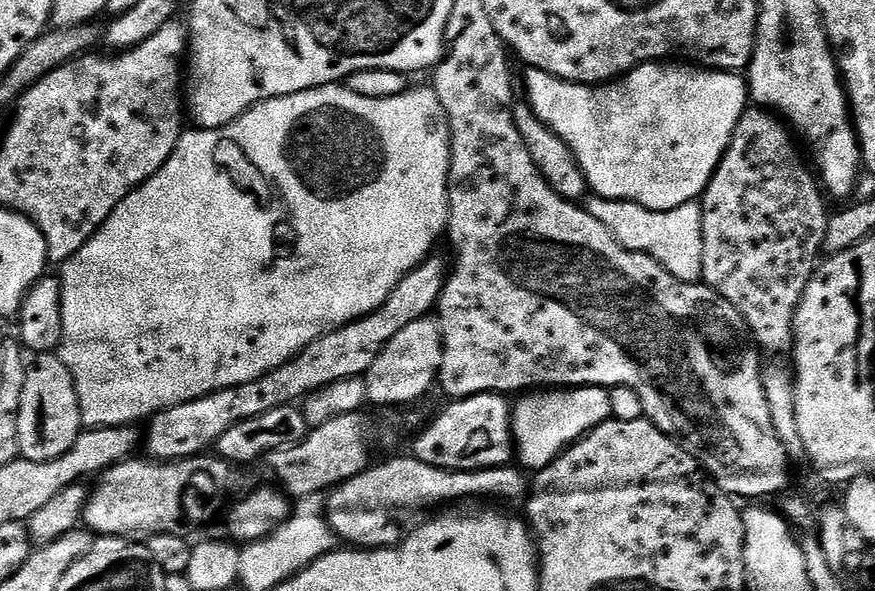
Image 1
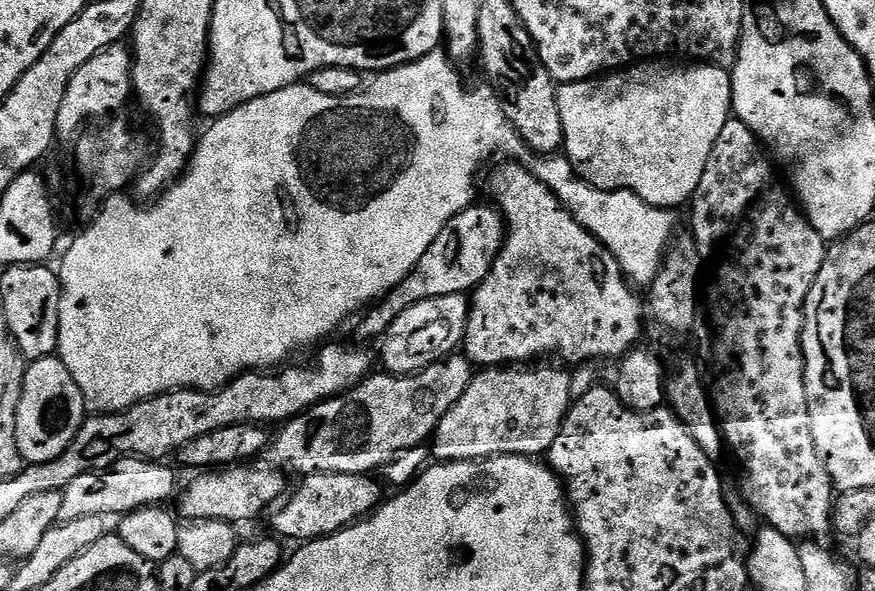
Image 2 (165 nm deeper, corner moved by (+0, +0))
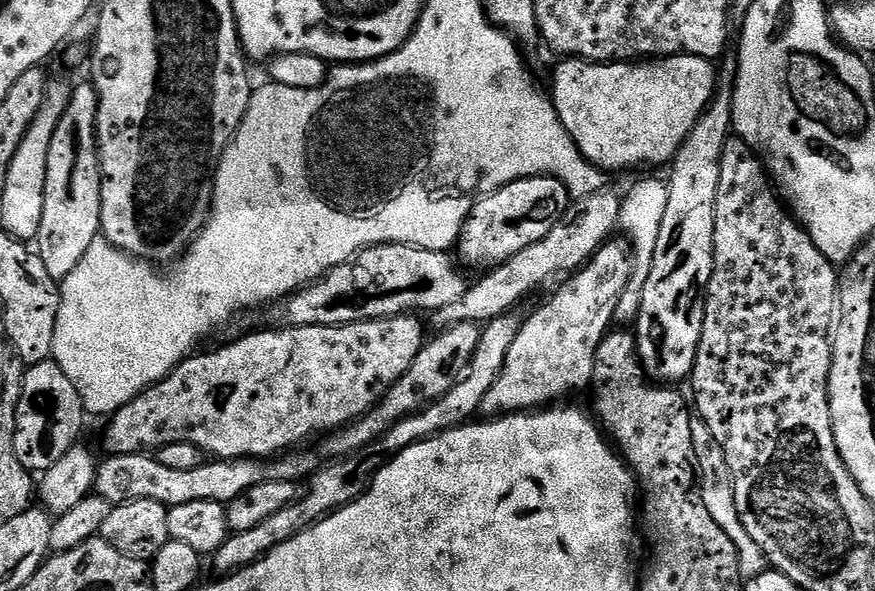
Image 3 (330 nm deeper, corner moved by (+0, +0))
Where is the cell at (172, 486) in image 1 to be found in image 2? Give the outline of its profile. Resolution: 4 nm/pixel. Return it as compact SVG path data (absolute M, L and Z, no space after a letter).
M230 466L225 470L212 470L207 474L197 475L200 477L190 481L188 489L186 484L183 491L179 493L181 512L179 515L181 517L184 515L183 519L188 522L217 520L233 526L241 526L240 524L246 523L247 520L258 519L264 511L267 513L285 495L286 476L280 469L271 466L252 467L256 466Z

